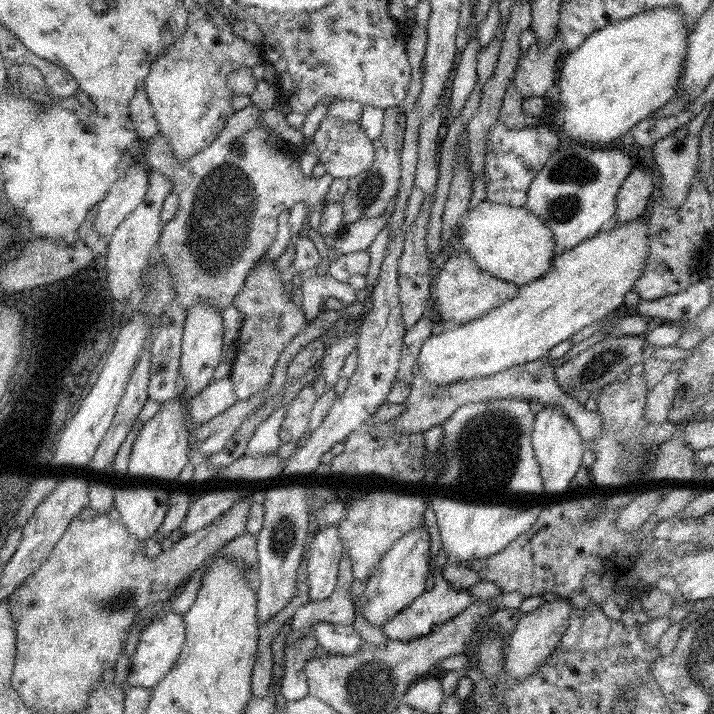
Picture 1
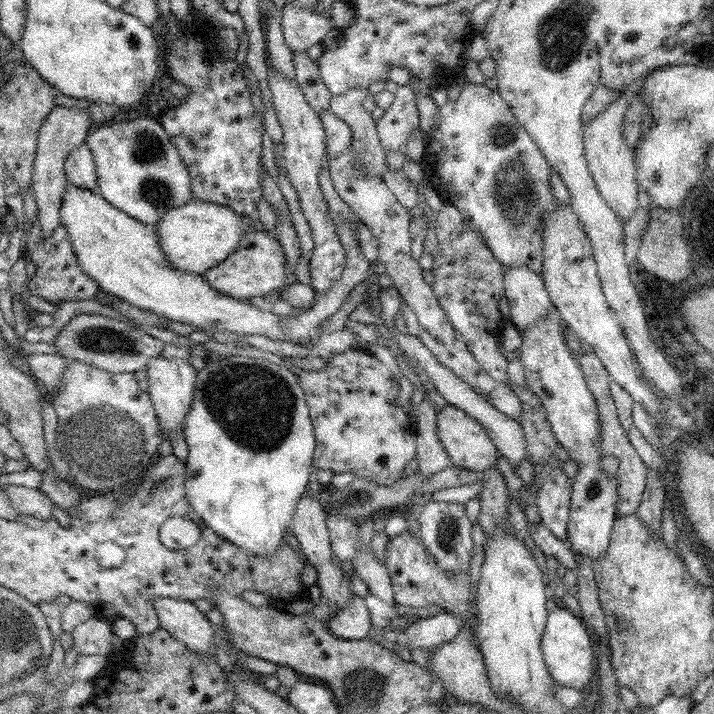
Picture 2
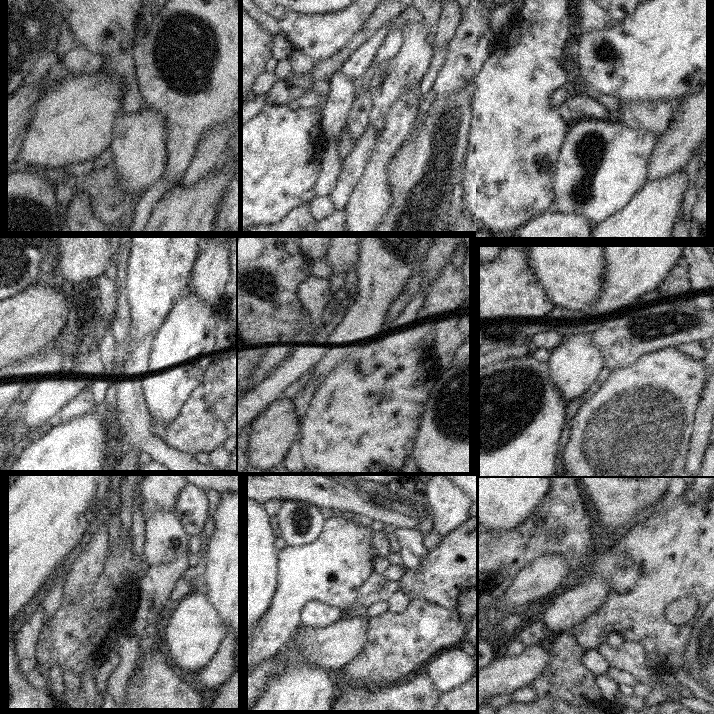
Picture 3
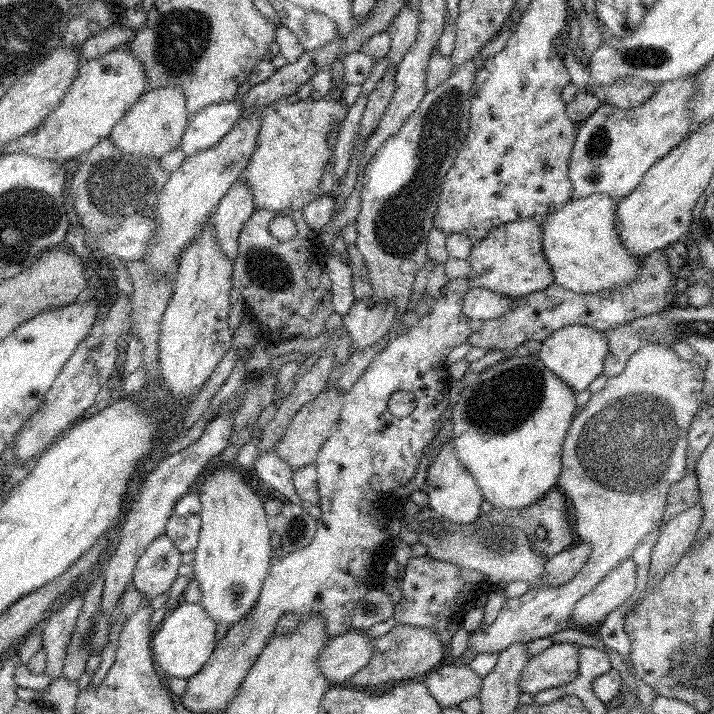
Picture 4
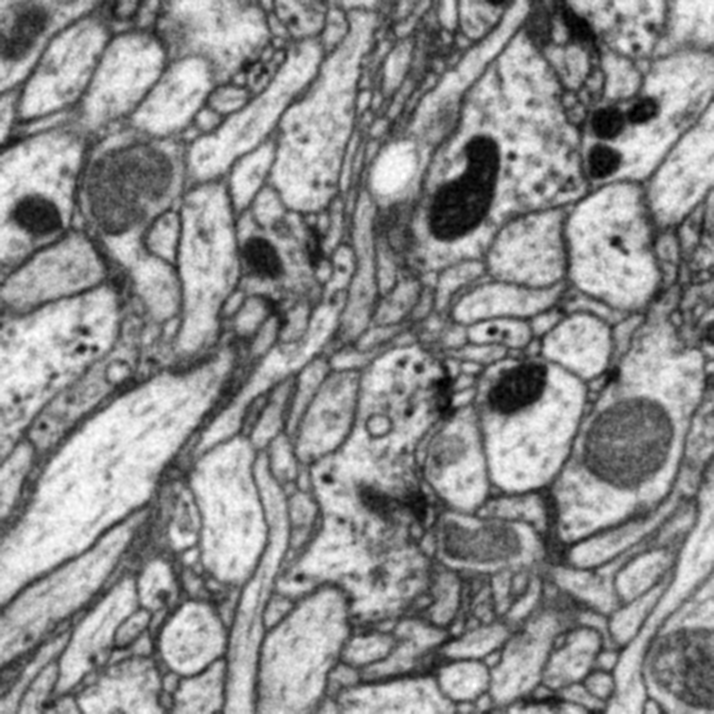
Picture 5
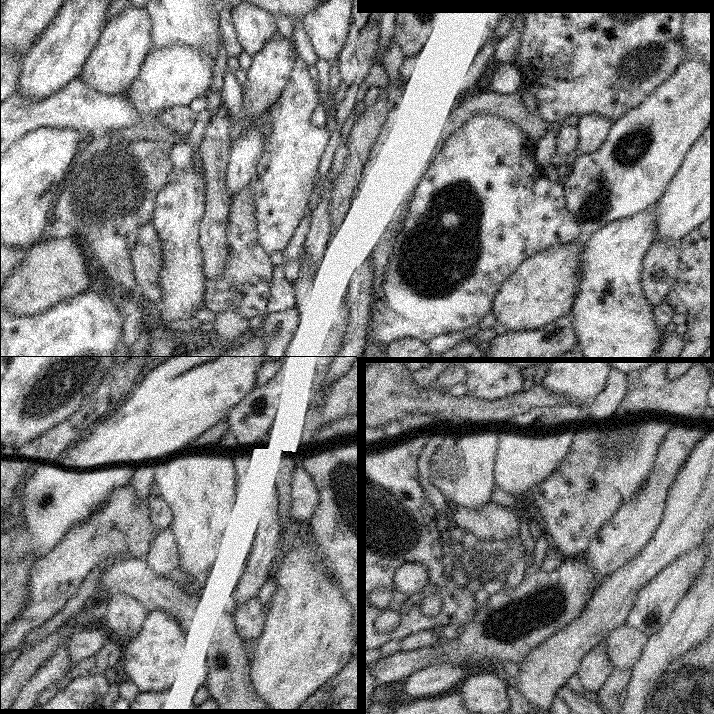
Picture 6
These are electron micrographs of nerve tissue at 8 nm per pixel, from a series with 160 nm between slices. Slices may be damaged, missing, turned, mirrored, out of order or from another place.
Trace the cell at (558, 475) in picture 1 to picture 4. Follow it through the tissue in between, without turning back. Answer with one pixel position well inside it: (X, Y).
(575, 354)

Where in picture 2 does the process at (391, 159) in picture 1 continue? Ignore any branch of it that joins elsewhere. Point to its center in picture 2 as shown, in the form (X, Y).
(364, 142)

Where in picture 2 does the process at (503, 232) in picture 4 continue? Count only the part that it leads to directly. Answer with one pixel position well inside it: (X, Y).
(256, 268)

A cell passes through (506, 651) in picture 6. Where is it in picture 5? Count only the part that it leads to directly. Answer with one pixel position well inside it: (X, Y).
(363, 649)

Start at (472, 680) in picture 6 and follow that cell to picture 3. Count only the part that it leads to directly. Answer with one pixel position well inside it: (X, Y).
(452, 667)

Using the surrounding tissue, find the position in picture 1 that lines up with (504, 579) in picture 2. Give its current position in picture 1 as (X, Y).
(231, 569)

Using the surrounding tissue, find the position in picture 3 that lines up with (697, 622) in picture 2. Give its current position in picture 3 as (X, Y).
(49, 621)

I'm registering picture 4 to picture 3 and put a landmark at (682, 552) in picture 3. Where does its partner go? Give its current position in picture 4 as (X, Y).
(683, 558)

